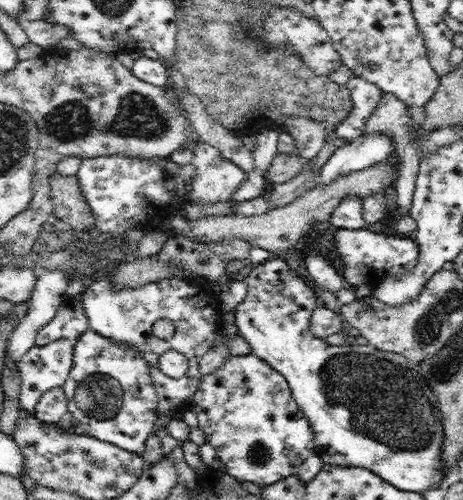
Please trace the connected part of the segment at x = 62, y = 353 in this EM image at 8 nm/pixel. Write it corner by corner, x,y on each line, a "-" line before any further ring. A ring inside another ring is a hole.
61,338
60,340
45,344
45,346
33,346
22,356
17,364
21,377
20,406
28,413
33,413
39,399
51,388
62,388
67,382
70,371
73,369
75,341

